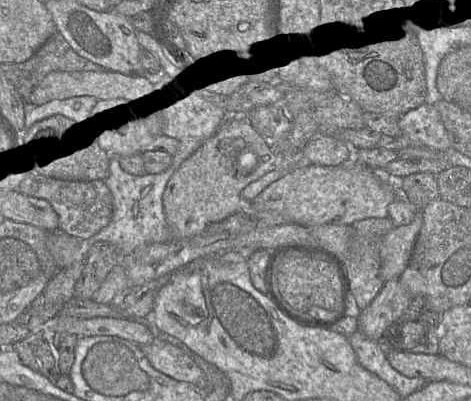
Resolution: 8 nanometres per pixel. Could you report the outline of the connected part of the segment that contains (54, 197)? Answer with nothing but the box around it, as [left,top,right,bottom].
[20,173,113,240]

